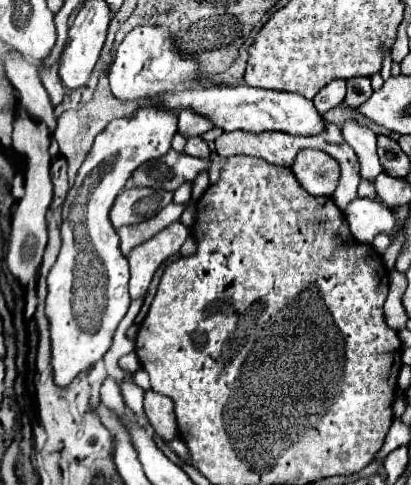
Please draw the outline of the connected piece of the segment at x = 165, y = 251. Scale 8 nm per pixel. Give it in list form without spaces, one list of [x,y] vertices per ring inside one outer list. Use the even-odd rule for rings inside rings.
[[[174,222],[148,242],[136,246],[126,258],[130,262],[130,294],[132,300],[146,294],[154,272],[174,252],[180,250],[184,240],[190,236],[190,228],[182,222]]]

